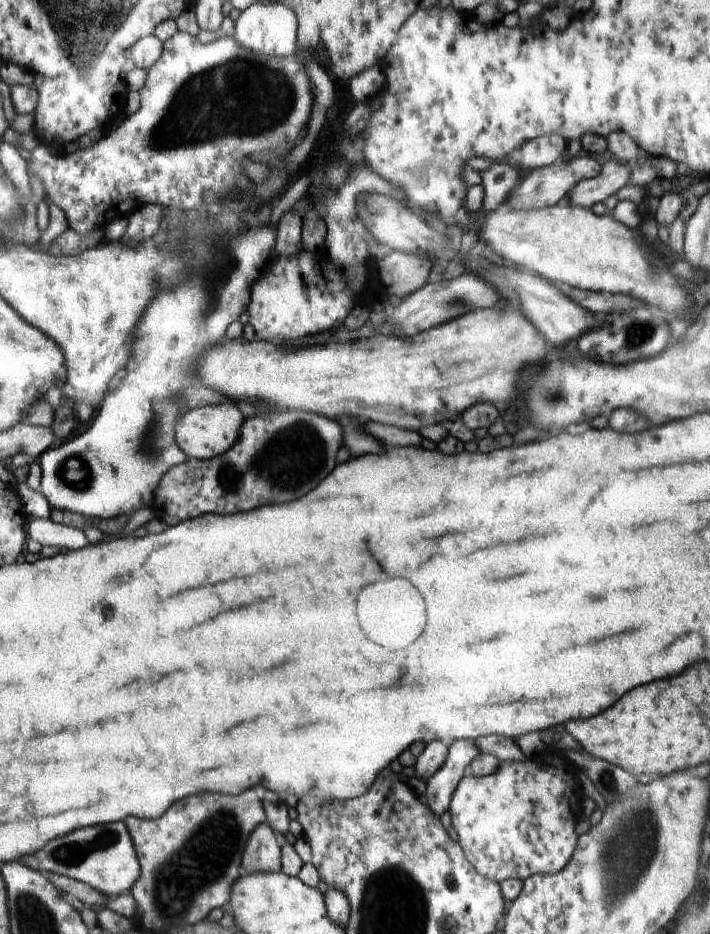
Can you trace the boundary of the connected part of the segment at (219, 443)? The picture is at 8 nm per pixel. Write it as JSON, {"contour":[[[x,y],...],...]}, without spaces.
{"contour":[[[232,401],[188,409],[175,426],[177,443],[185,451],[188,458],[210,460],[214,457],[220,457],[236,444],[245,417],[241,413],[241,409]]]}

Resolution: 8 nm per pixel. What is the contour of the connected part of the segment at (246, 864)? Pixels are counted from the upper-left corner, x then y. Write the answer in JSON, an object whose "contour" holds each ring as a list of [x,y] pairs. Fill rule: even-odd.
{"contour":[[[258,825],[246,847],[242,868],[247,874],[280,872],[280,846],[275,831],[268,825]]]}

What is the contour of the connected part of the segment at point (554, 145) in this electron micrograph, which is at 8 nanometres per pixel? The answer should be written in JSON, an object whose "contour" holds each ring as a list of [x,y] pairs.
{"contour":[[[559,134],[542,135],[526,141],[517,151],[509,154],[510,162],[520,171],[550,167],[567,152],[568,140]]]}

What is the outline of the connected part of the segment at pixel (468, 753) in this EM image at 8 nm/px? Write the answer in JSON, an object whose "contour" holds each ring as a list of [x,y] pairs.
{"contour":[[[458,739],[449,745],[449,751],[438,772],[423,785],[421,795],[433,815],[441,816],[449,809],[449,804],[459,780],[467,775],[468,766],[481,751],[472,739]]]}

